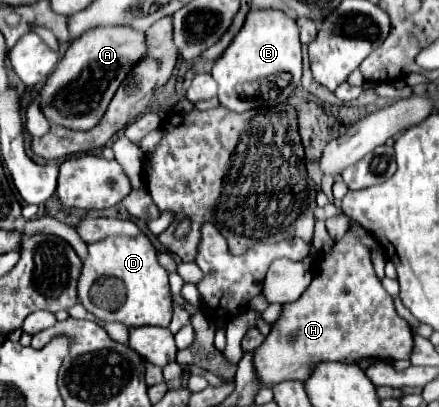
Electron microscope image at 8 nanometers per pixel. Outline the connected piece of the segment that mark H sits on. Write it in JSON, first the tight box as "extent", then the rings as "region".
{"extent":[254,230,414,388],"region":[[[350,230],[346,236],[332,246],[330,254],[320,256],[316,278],[308,286],[308,290],[292,304],[284,304],[280,320],[272,326],[270,334],[262,342],[260,348],[254,350],[254,366],[256,376],[264,382],[266,388],[272,388],[284,380],[304,380],[308,378],[314,362],[334,360],[334,362],[356,362],[358,358],[374,358],[374,360],[406,360],[412,354],[414,338],[408,322],[398,316],[390,294],[382,288],[380,280],[374,274],[374,266],[370,260],[370,250],[358,240],[358,236]]]}

